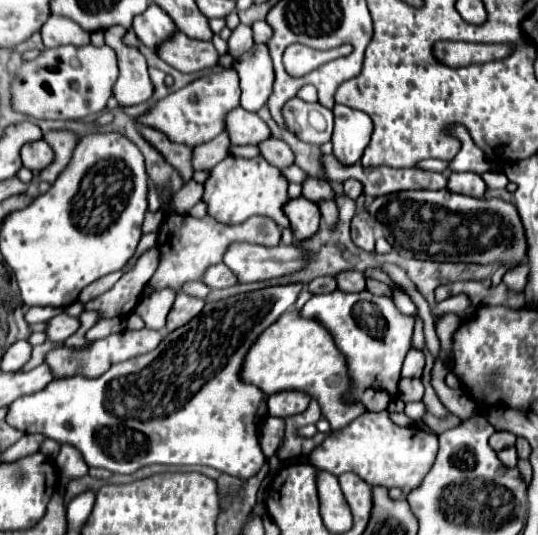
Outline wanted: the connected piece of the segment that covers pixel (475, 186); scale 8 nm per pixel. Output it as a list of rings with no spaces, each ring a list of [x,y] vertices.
[[[472,172],[450,174],[446,188],[450,192],[472,196],[472,198],[484,198],[484,192],[486,192],[486,184],[482,182],[482,178],[478,174],[472,174]]]

